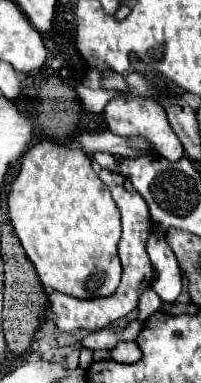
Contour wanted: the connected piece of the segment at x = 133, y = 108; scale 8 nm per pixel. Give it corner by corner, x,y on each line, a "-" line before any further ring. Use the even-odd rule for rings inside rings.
130,98
130,100
114,100
110,102
110,106
106,106
104,110
104,120
108,124
108,130
112,134
118,136
144,136
160,156
170,158
170,160
178,160
182,158
184,150
182,150
182,142
178,140
178,136
174,134
168,118
166,118
166,110
158,104
158,102
150,102
148,98

